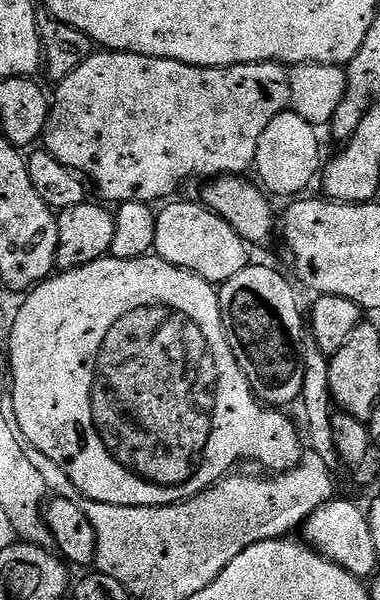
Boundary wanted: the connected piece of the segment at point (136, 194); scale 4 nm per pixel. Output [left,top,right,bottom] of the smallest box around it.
[41,50,291,206]

